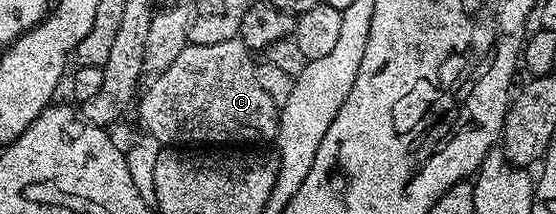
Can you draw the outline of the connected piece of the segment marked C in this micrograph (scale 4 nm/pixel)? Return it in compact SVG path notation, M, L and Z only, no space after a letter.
M241 37L228 40L224 44L212 44L211 46L195 46L188 44L184 48L184 52L180 52L180 56L176 56L176 60L172 60L172 64L168 64L168 68L164 72L153 75L150 87L141 91L140 97L136 102L136 111L142 117L142 122L146 125L145 133L149 137L154 138L160 144L186 144L182 142L242 142L238 144L266 144L269 140L278 137L278 111L279 103L272 100L272 96L268 96L268 92L264 92L264 87L260 85L258 79L258 67L255 59L252 57L251 50L242 43Z

